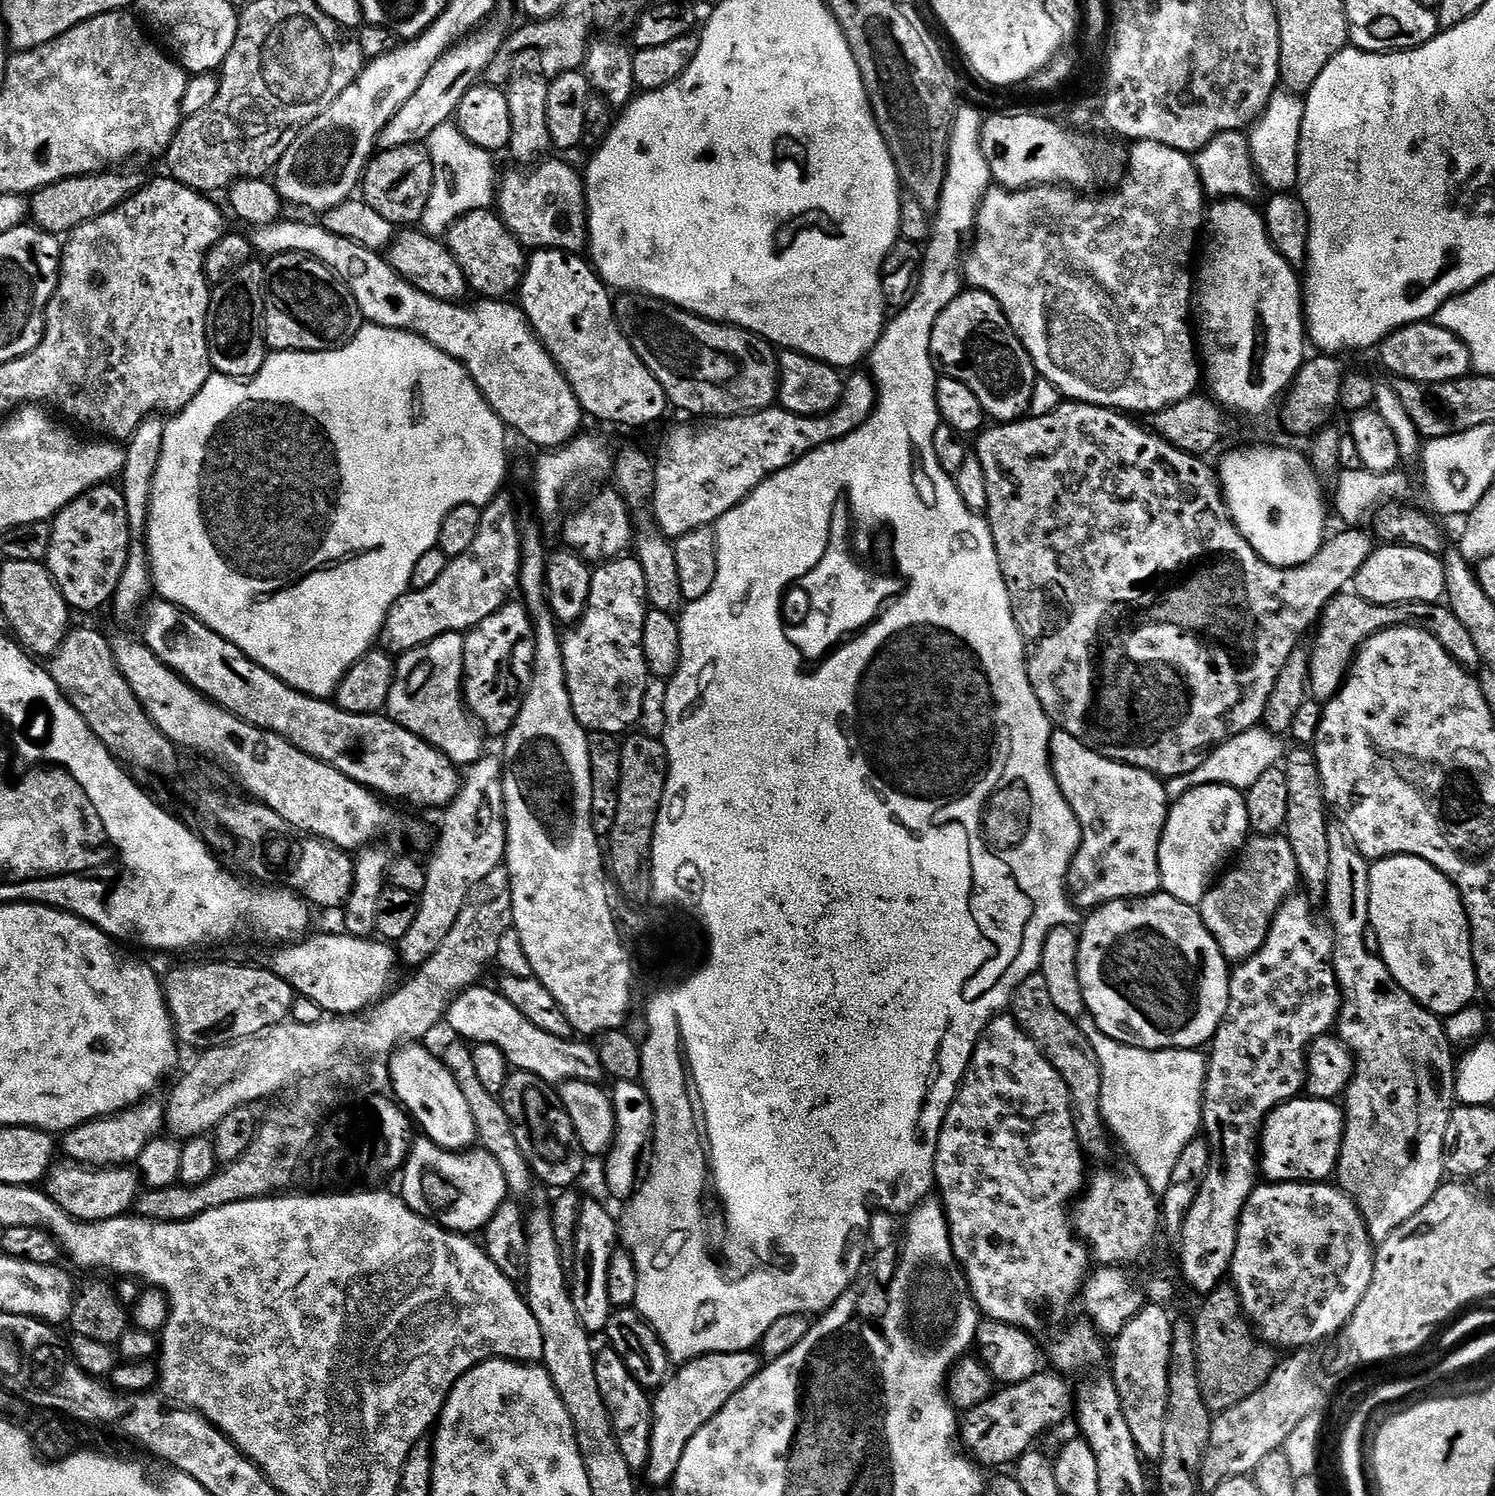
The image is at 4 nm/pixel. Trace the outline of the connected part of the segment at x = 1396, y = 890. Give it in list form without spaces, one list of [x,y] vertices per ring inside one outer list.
[[[1388,856],[1369,867],[1371,935],[1380,943],[1378,955],[1390,974],[1419,1004],[1435,1016],[1447,1018],[1469,1007],[1478,996],[1476,967],[1472,957],[1472,928],[1460,897],[1460,891],[1430,862],[1417,856]]]

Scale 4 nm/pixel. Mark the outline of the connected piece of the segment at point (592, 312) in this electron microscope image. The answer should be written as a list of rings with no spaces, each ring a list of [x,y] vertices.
[[[546,248],[536,250],[528,256],[528,266],[524,269],[524,281],[520,283],[518,289],[518,305],[519,308],[528,316],[529,322],[532,324],[533,330],[540,337],[541,343],[552,353],[556,364],[564,372],[565,378],[568,379],[569,386],[577,396],[583,411],[593,416],[596,420],[605,420],[608,424],[652,424],[655,420],[660,420],[664,416],[664,411],[669,411],[668,396],[662,390],[662,386],[658,382],[658,378],[654,378],[654,374],[650,374],[650,370],[642,362],[642,358],[638,358],[638,354],[634,350],[634,346],[630,346],[630,342],[624,337],[624,332],[619,324],[616,323],[616,310],[614,307],[614,296],[607,284],[596,275],[596,269],[583,255],[575,252],[559,252],[557,248]]]

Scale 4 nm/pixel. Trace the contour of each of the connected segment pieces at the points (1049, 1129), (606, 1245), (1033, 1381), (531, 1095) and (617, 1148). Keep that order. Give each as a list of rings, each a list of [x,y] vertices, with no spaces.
[[[997,1014],[984,1027],[984,1033],[976,1043],[972,1052],[972,1061],[960,1088],[956,1091],[954,1102],[944,1119],[944,1131],[938,1138],[936,1147],[936,1183],[935,1191],[944,1206],[944,1215],[948,1217],[948,1233],[952,1235],[952,1248],[966,1269],[968,1290],[977,1308],[1002,1308],[1004,1316],[1010,1316],[1010,1324],[1016,1328],[1032,1330],[1036,1324],[1036,1311],[1040,1304],[1049,1304],[1052,1308],[1060,1308],[1063,1304],[1074,1301],[1081,1295],[1085,1281],[1090,1275],[1090,1253],[1083,1240],[1076,1235],[1073,1221],[1070,1219],[1070,1205],[1085,1191],[1086,1172],[1084,1176],[1086,1157],[1080,1148],[1078,1134],[1074,1126],[1072,1113],[1072,1095],[1058,1070],[1046,1058],[1046,1054],[1028,1037],[1028,1034],[1018,1026],[1018,1022],[1010,1014]]]
[[[588,1200],[580,1208],[580,1217],[576,1220],[576,1256],[580,1259],[580,1268],[584,1271],[584,1281],[572,1288],[574,1310],[589,1334],[603,1333],[607,1329],[613,1314],[610,1302],[610,1266],[618,1251],[618,1220],[611,1216],[596,1200]]]
[[[1037,1374],[1020,1384],[1001,1387],[993,1391],[989,1400],[963,1413],[958,1424],[958,1440],[963,1451],[977,1465],[985,1469],[1000,1468],[1003,1464],[1015,1465],[1047,1428],[1062,1423],[1067,1416],[1069,1419],[1073,1401],[1068,1401],[1068,1392],[1060,1381],[1063,1379],[1059,1375],[1051,1375]]]
[[[519,1070],[504,1084],[502,1103],[512,1123],[516,1151],[524,1155],[524,1164],[532,1168],[533,1177],[552,1188],[568,1188],[584,1172],[586,1153],[570,1114],[566,1114],[560,1093],[553,1085],[539,1080],[534,1074]]]
[[[635,1080],[630,1082],[617,1081],[610,1095],[615,1114],[615,1138],[610,1151],[605,1155],[604,1178],[609,1192],[620,1200],[631,1199],[638,1186],[638,1164],[643,1152],[651,1145],[655,1133],[656,1115],[653,1103],[644,1086]]]

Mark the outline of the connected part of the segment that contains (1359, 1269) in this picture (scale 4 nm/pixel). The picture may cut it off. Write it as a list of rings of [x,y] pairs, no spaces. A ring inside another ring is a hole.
[[[1260,1182],[1240,1215],[1230,1283],[1240,1297],[1245,1316],[1265,1345],[1287,1350],[1311,1349],[1319,1340],[1335,1337],[1354,1310],[1358,1310],[1358,1302],[1362,1302],[1372,1281],[1375,1261],[1374,1241],[1355,1202],[1335,1183]]]

